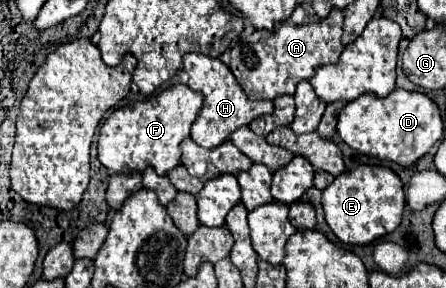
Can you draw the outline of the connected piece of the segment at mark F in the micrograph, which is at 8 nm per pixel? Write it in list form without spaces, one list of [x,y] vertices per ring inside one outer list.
[[[177,83],[145,101],[137,101],[113,111],[99,131],[97,159],[111,173],[143,173],[147,167],[153,167],[157,175],[165,175],[169,169],[181,163],[179,143],[189,135],[201,105],[203,97],[199,91]]]

